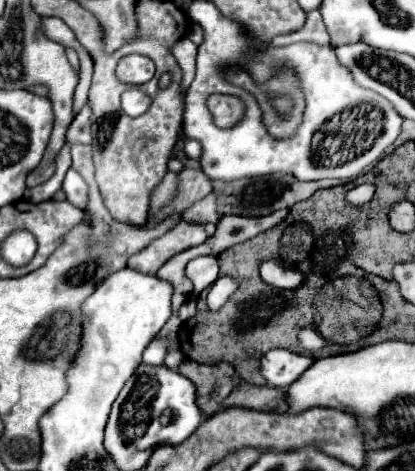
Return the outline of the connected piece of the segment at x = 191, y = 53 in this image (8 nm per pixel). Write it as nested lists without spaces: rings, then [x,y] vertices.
[[[182,38],[174,46],[174,58],[178,58],[178,64],[182,68],[182,92],[186,92],[196,76],[196,56],[198,46],[190,38]]]

